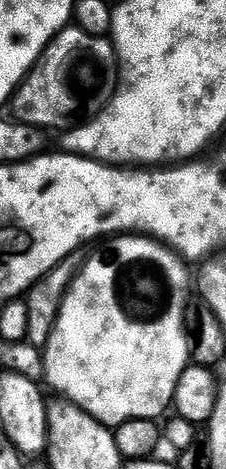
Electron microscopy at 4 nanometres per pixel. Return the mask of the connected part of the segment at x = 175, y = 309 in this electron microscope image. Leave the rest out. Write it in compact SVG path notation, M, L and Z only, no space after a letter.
M123 234L118 238L111 238L106 241L87 260L83 272L74 273L71 289L65 294L63 305L59 311L59 320L53 326L53 334L49 338L46 348L42 349L43 372L47 375L46 387L52 388L52 393L58 394L62 399L72 400L81 410L85 410L95 420L108 426L115 424L127 424L130 420L155 420L166 408L172 407L177 382L181 374L189 366L191 360L191 349L187 346L187 330L185 327L185 317L187 315L187 268L188 265L176 253L172 252L166 244L160 244L157 240L152 240L150 236L142 234Z

